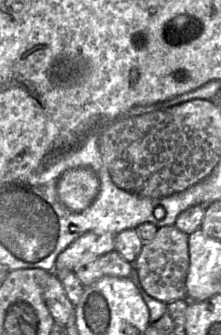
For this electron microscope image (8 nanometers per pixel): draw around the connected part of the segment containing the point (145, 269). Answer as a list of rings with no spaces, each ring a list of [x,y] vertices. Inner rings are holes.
[[[173,226],[158,228],[154,238],[143,244],[133,263],[145,292],[166,304],[187,299],[186,276],[189,269],[188,235]]]

